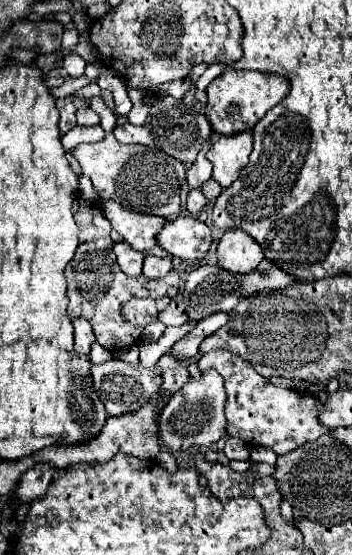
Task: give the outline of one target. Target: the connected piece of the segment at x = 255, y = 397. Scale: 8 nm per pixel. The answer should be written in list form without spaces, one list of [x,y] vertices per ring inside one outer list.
[[[215,349],[211,353],[205,353],[199,361],[199,369],[205,369],[205,367],[217,369],[219,375],[225,379],[227,435],[239,437],[249,445],[269,447],[277,455],[285,455],[285,453],[301,447],[303,443],[315,441],[317,437],[329,433],[317,421],[317,413],[323,405],[315,395],[271,385],[247,361],[243,361],[241,357],[225,351],[225,349]]]

